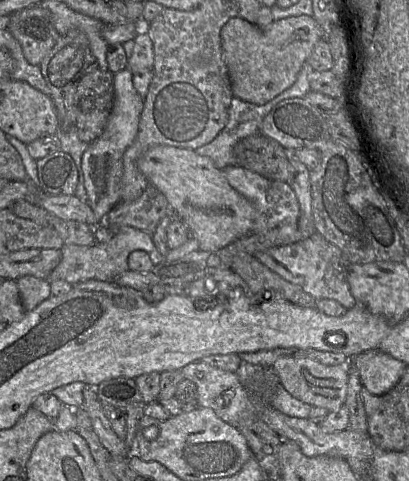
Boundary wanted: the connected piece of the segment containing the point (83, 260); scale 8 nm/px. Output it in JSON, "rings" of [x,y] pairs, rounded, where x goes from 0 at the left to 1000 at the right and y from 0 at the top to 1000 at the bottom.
{"rings":[[[298,470],[279,478],[279,489],[264,503],[232,503],[225,511],[154,507],[147,520],[152,524],[152,538],[117,574],[120,586],[159,582],[176,593],[213,582],[274,586],[291,570],[318,563],[313,534],[320,524],[335,520],[357,524],[372,536],[379,551],[399,543],[399,534],[374,509],[369,489],[318,470]]]}

